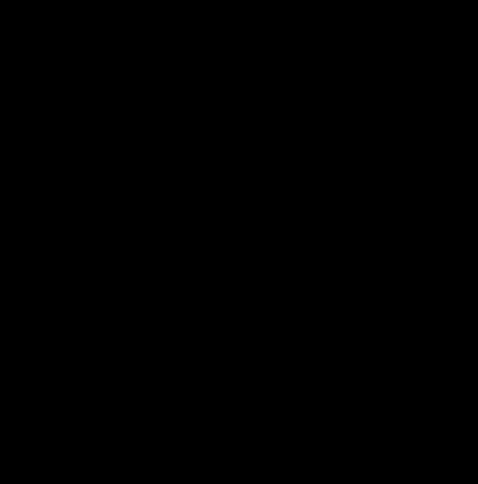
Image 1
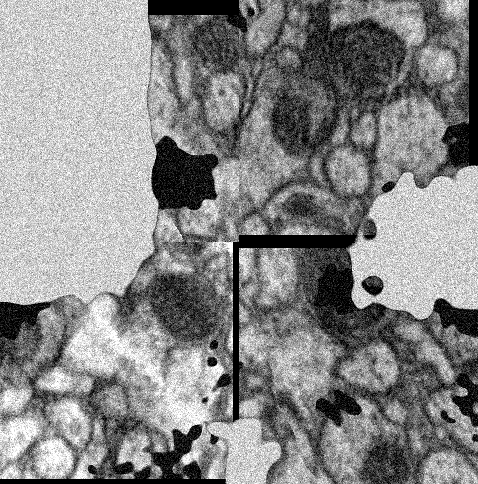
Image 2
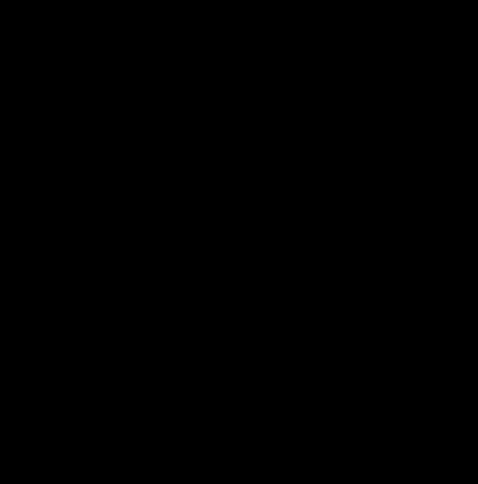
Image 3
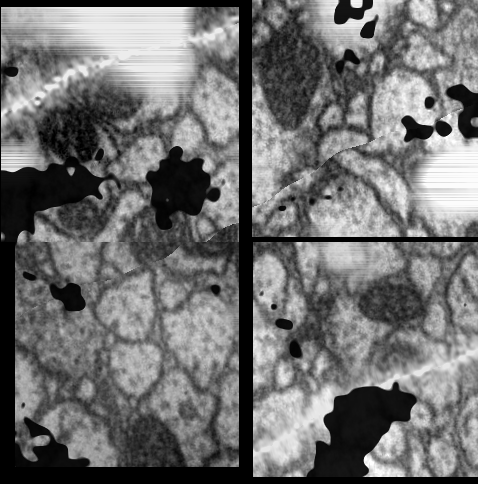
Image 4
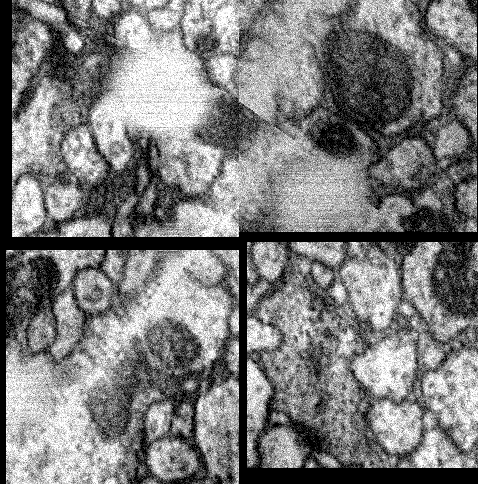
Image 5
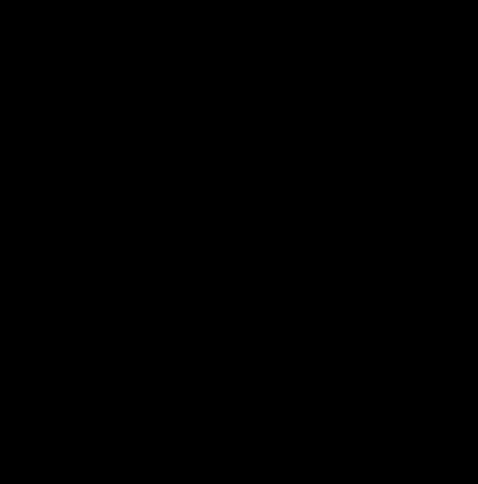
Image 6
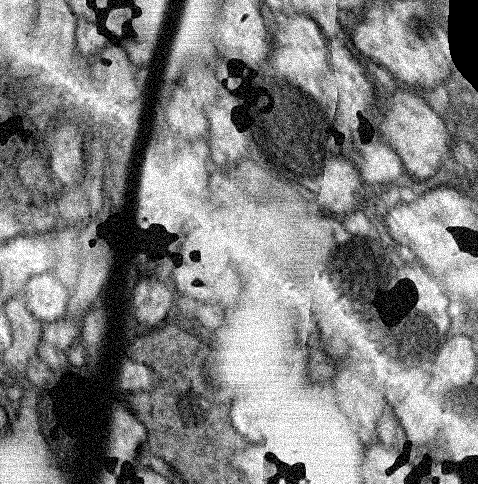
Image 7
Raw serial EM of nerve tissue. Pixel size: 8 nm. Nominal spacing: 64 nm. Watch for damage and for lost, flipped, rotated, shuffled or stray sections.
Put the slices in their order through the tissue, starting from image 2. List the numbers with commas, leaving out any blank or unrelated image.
2, 7, 5, 4

